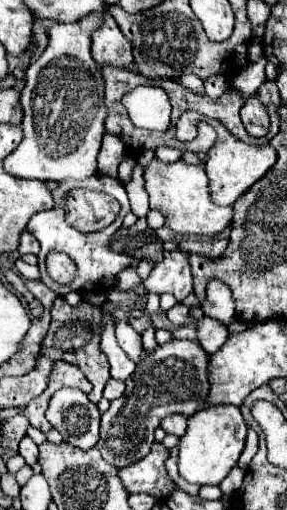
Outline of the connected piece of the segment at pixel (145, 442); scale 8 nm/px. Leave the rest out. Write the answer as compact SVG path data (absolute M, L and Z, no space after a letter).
M168 341L142 357L132 377L126 379L124 395L118 401L112 401L110 409L102 415L96 449L104 459L116 469L144 459L154 443L154 429L166 415L182 413L190 417L202 409L210 389L206 365L208 355L196 341Z

